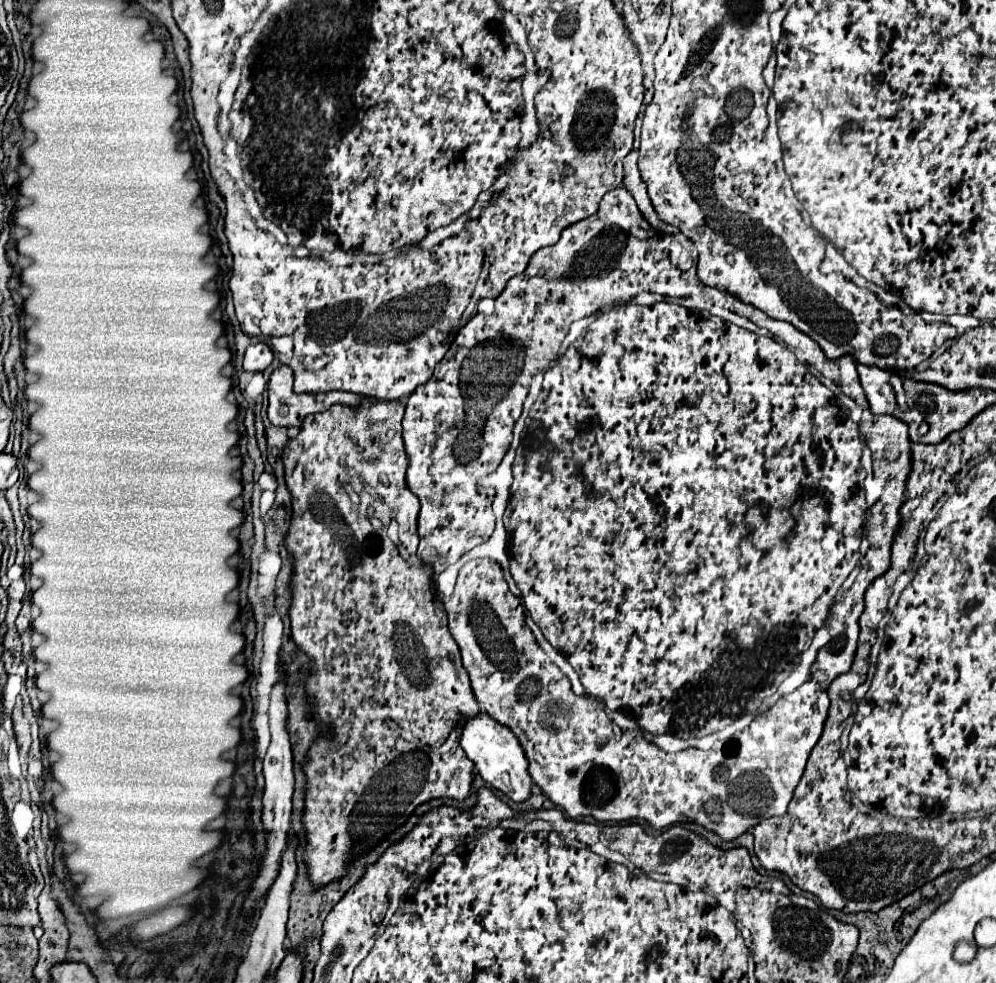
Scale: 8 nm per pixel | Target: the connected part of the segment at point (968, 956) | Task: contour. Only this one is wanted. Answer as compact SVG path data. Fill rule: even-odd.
M959 943L959 949L955 949L953 959L955 959L955 961L967 961L967 963L969 963L969 961L975 957L975 953L977 953L977 947L975 947L975 945Z

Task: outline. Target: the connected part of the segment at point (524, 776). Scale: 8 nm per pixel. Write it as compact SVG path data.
M477 713L475 717L469 717L461 727L461 739L459 739L465 755L475 763L479 775L493 787L505 793L513 801L525 801L531 795L531 777L527 771L527 757L521 749L521 743L509 731L505 725L499 725L493 717L487 713Z

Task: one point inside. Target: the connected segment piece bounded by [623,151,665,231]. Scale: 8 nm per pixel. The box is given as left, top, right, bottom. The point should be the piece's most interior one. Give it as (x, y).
(633, 183)

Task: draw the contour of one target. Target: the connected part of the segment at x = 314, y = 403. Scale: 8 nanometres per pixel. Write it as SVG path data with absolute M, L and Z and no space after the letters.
M279 365L269 379L269 421L273 425L281 425L281 427L301 427L303 419L307 415L313 413L323 413L329 407L333 407L335 403L351 407L351 409L359 409L361 407L361 395L355 393L347 393L347 391L327 391L327 393L305 393L305 395L297 395L293 393L293 371L289 365Z

